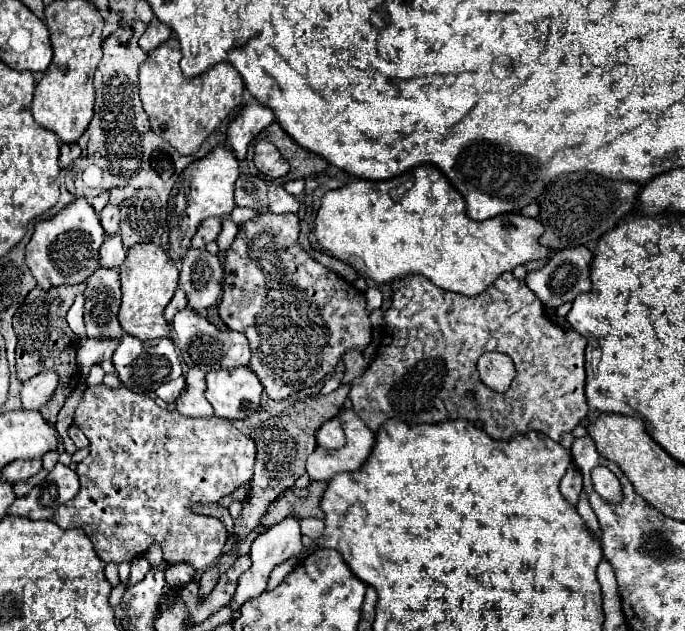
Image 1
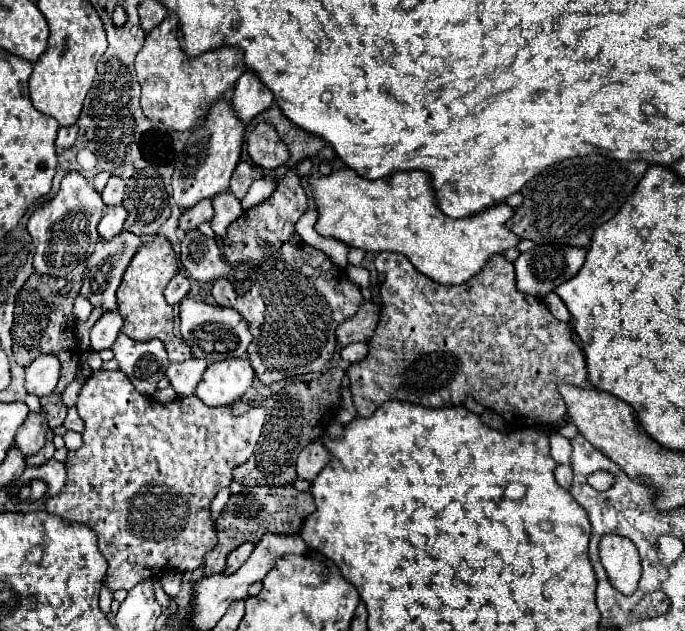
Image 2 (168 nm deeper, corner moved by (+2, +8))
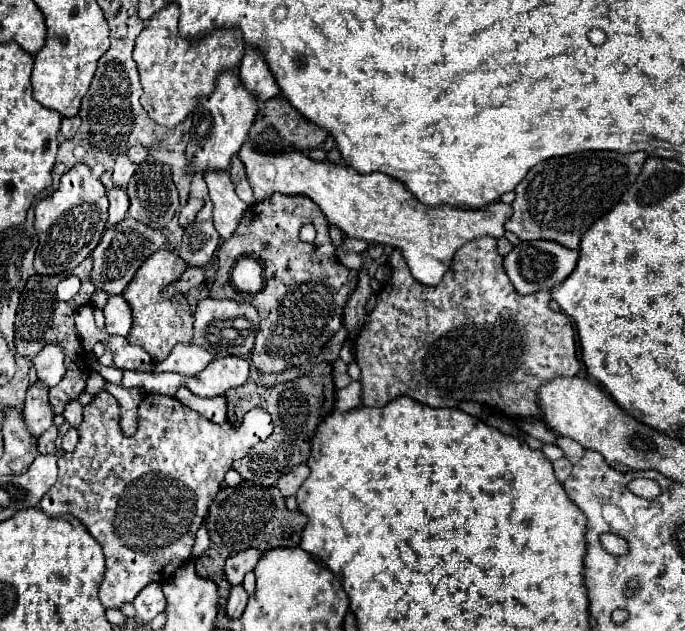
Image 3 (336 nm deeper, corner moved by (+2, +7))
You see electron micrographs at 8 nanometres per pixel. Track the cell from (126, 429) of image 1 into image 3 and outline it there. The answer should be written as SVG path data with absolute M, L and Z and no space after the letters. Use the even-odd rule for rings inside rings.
M101 391L87 407L83 407L83 423L77 431L79 443L75 451L65 453L65 457L59 459L59 477L43 497L43 511L47 515L71 513L87 527L89 533L93 531L91 535L103 547L107 567L99 587L99 599L105 607L119 609L121 603L133 601L145 585L153 581L163 583L173 575L173 571L177 571L177 567L181 567L181 563L193 557L195 533L189 529L191 523L203 523L211 501L221 489L225 473L231 469L231 463L235 459L243 459L257 441L263 441L272 433L273 423L263 407L253 407L245 414L241 425L237 425L233 431L229 421L221 425L213 423L175 397L147 393L139 403L137 431L135 435L127 437L121 431L121 413L117 399L111 393ZM161 515L173 515L173 519L169 519L169 525L165 523L165 519L159 521Z

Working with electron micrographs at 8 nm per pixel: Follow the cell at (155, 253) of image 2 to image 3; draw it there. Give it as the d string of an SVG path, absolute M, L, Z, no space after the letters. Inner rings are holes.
M169 249L155 251L153 255L149 255L149 259L145 259L145 263L141 265L141 271L137 271L137 275L133 277L133 283L129 283L129 287L125 289L125 295L123 295L133 311L133 327L127 335L127 341L133 345L139 345L139 347L145 347L145 351L155 361L167 359L167 355L171 353L171 349L177 343L191 341L191 335L193 335L193 317L189 313L187 299L185 297L165 299L161 295L163 285L177 281L185 269L187 269L187 265L181 261L181 257L177 253L173 253Z

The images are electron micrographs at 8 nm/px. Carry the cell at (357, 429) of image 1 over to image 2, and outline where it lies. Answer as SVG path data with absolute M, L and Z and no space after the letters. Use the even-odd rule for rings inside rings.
M317 440L317 442L311 442L297 458L297 478L301 480L313 480L319 470L323 468L325 460L329 460L329 452L325 452L323 448L323 442Z

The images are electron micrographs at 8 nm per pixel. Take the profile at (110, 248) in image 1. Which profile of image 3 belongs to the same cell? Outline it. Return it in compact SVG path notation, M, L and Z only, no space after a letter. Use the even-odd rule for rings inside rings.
M113 187L109 191L109 213L107 213L107 227L113 227L115 223L119 223L121 219L125 219L129 209L129 199L125 189L117 189Z

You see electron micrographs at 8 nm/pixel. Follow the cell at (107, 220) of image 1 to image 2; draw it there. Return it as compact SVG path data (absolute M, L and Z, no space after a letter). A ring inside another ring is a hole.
M111 176L105 190L101 192L103 202L105 204L113 204L113 202L123 202L123 194L125 194L125 182L119 176Z

